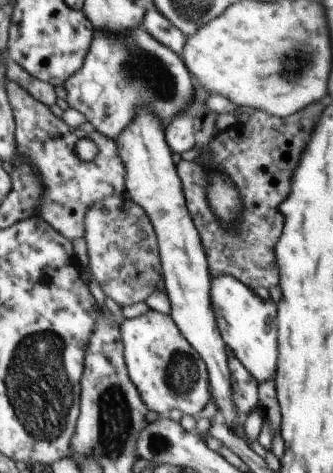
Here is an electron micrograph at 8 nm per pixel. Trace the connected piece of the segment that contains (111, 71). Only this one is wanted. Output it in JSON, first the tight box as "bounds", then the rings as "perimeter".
{"bounds":[62,24,196,141],"perimeter":[[[142,24],[128,31],[126,37],[94,29],[82,68],[70,75],[62,86],[70,108],[85,115],[95,131],[114,141],[134,121],[138,107],[152,109],[162,129],[166,129],[172,117],[186,111],[196,96],[196,84],[182,58],[158,43]]]}

